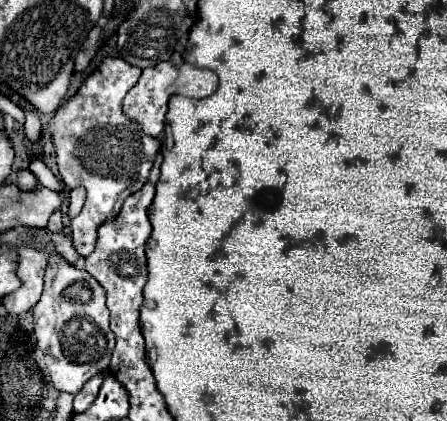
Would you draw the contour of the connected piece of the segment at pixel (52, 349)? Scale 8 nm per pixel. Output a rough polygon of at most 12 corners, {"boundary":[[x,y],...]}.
{"boundary":[[52,255],[32,315],[58,391],[108,367],[106,291]]}

